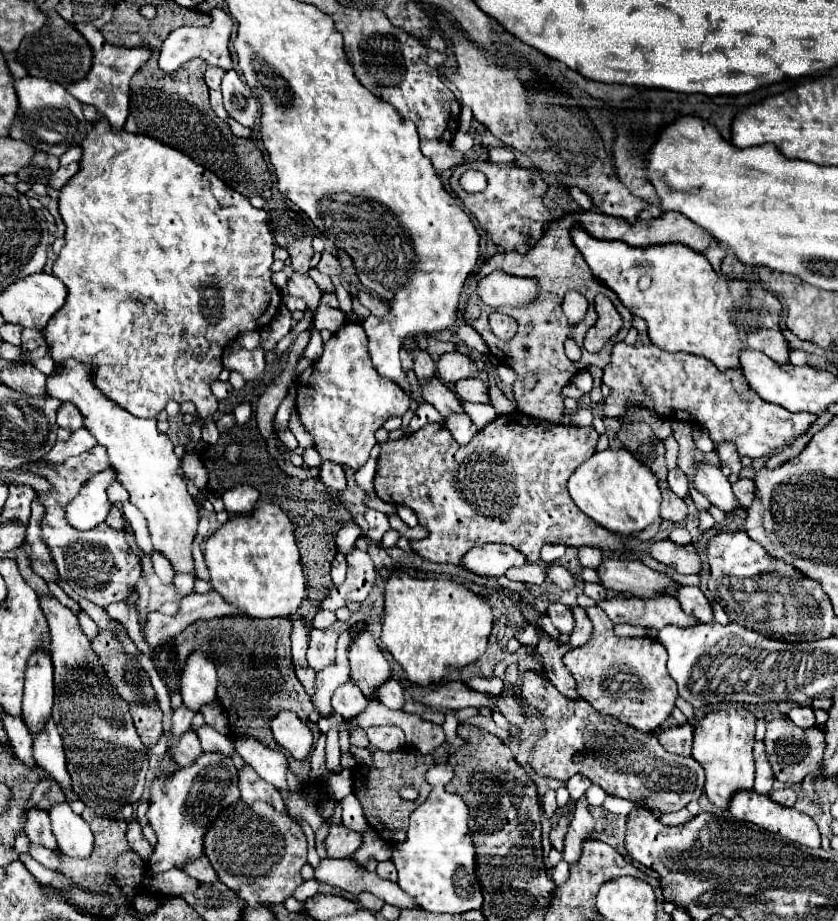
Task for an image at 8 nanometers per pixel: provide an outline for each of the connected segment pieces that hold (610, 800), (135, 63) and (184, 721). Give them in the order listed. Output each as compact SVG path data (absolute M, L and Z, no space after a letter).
M607 796L605 802L601 804L605 814L611 816L611 814L629 814L631 810L647 810L645 804L641 802L631 802L631 800L621 800L621 798L615 798L615 796Z
M79 24L75 26L83 38L89 42L91 50L93 50L93 60L91 60L91 74L87 74L87 78L83 82L75 82L71 86L67 86L67 90L83 104L91 104L97 108L99 114L103 114L109 122L111 122L111 130L119 132L125 124L127 112L129 112L129 80L131 76L137 72L137 68L141 68L149 56L151 56L151 48L147 44L139 44L135 48L119 48L119 46L111 46L105 42L103 34L95 28L95 26L87 26L87 24Z
M185 706L177 708L173 712L173 736L179 738L183 732L187 732L191 728L191 720L195 714L191 714L191 710L187 710Z

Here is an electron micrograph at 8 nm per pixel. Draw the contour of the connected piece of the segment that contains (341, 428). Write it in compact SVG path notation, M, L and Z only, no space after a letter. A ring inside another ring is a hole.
M345 322L331 340L323 344L323 354L297 376L297 414L305 430L313 436L313 448L321 460L343 468L361 468L377 444L375 432L393 416L409 410L411 396L389 378L377 374L367 352L367 334L357 322Z

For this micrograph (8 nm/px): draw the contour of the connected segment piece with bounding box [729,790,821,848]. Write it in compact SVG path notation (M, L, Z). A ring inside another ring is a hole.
M745 790L745 792L739 792L735 794L735 798L731 798L731 806L729 806L729 812L743 820L743 822L751 822L751 824L757 824L773 834L779 834L791 842L797 842L801 846L807 846L807 848L821 848L821 836L819 836L819 830L817 830L817 824L803 812L795 810L795 808L787 808L787 806L779 806L777 802L771 802L769 796L765 794L759 794L755 790Z

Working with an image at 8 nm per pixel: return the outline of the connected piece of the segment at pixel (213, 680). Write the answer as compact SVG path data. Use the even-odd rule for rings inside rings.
M201 650L191 654L181 672L183 704L199 712L203 704L211 704L217 698L217 686L219 682L215 664L207 658L207 654L203 654Z

